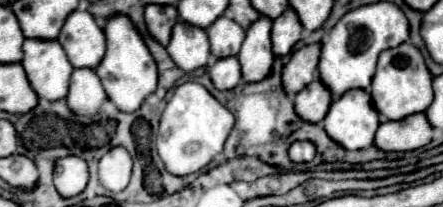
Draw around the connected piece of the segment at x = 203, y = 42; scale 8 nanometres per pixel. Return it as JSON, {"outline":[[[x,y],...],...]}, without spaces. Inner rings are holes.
{"outline":[[[179,19],[173,27],[167,51],[183,71],[205,67],[209,61],[209,39],[205,29]]]}

